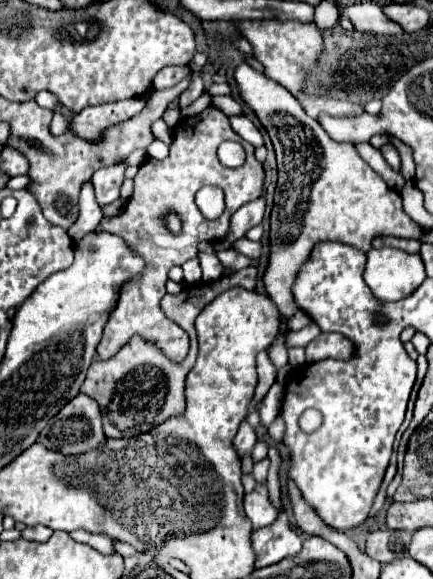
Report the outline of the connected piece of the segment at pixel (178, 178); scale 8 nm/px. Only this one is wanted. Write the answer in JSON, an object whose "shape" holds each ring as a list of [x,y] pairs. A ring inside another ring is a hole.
{"shape":[[[208,106],[200,114],[184,118],[174,128],[174,142],[170,146],[168,158],[146,158],[134,178],[134,194],[126,202],[124,212],[116,218],[102,218],[96,228],[96,232],[112,232],[120,236],[134,254],[144,258],[142,274],[124,282],[118,306],[104,328],[102,340],[98,344],[98,356],[102,360],[114,356],[122,348],[122,344],[128,342],[134,334],[156,342],[164,350],[164,354],[174,362],[180,362],[188,354],[188,334],[178,324],[168,320],[160,310],[160,300],[166,294],[168,270],[194,258],[198,254],[200,242],[222,240],[230,230],[230,216],[246,202],[260,198],[262,186],[264,170],[262,164],[254,158],[254,146],[242,140],[232,130],[228,116],[218,106]],[[222,140],[236,140],[244,146],[246,164],[242,168],[230,170],[218,162],[216,148]],[[202,186],[218,186],[224,190],[226,208],[216,220],[204,218],[198,206],[194,204],[194,196]],[[168,212],[178,214],[182,220],[182,230],[178,234],[170,232],[166,226]]]}

